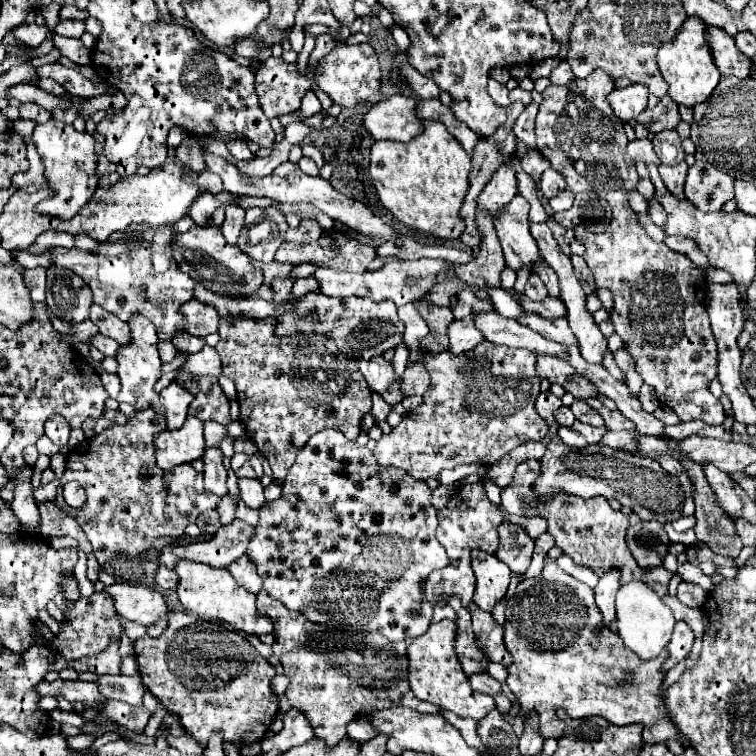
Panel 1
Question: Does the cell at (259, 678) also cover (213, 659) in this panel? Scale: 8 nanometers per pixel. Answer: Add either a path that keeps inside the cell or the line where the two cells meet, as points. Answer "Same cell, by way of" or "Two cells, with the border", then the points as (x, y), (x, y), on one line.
Same cell, by way of (236, 665)

